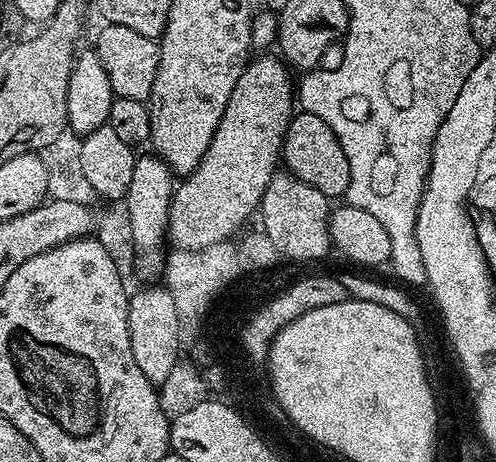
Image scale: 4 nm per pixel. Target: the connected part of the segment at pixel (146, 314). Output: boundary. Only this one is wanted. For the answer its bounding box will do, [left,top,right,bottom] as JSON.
[128,287,182,385]

